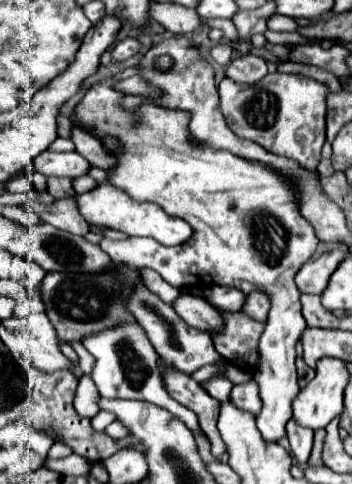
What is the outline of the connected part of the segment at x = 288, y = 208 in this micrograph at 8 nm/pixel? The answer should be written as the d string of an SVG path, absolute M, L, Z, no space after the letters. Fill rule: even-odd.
M114 81L96 83L76 107L76 125L94 137L112 135L120 139L120 153L116 153L118 165L110 171L110 183L128 191L136 201L152 201L158 203L168 215L184 219L192 231L194 239L188 239L184 245L166 247L150 237L128 237L125 240L102 239L98 245L112 257L114 263L130 265L130 267L150 267L164 281L174 287L210 287L210 285L228 285L238 287L248 295L253 291L264 291L270 295L270 315L260 337L260 367L254 375L260 385L262 409L256 415L256 427L266 443L278 443L286 435L286 423L292 417L292 399L298 395L298 379L296 379L296 341L306 329L306 321L302 317L300 289L294 283L300 267L314 255L318 247L316 233L312 225L298 211L298 199L292 185L262 163L248 163L228 151L212 151L210 147L196 147L188 139L188 115L184 111L164 111L162 107L152 107L144 103L136 111L124 111L118 107L118 101L124 97L122 93L112 89Z

